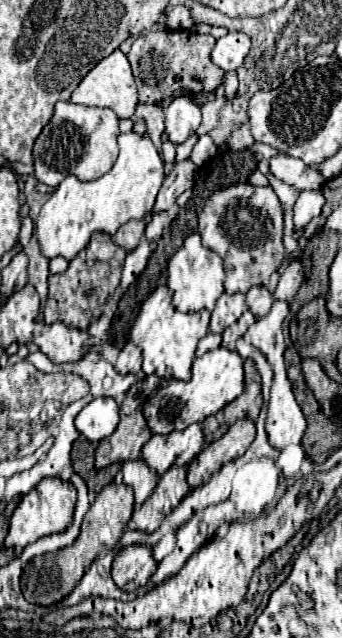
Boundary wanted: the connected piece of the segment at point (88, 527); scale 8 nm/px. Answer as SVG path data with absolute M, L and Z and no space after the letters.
M107 484L95 498L95 502L91 504L89 512L83 518L81 524L81 532L77 536L77 540L71 546L65 546L57 552L49 552L43 554L37 560L31 560L21 574L21 590L27 602L31 604L39 604L39 606L51 606L61 602L77 584L77 580L81 580L81 576L85 574L85 570L89 568L89 564L115 548L115 544L119 542L125 524L129 522L129 516L133 512L133 490L125 484Z

